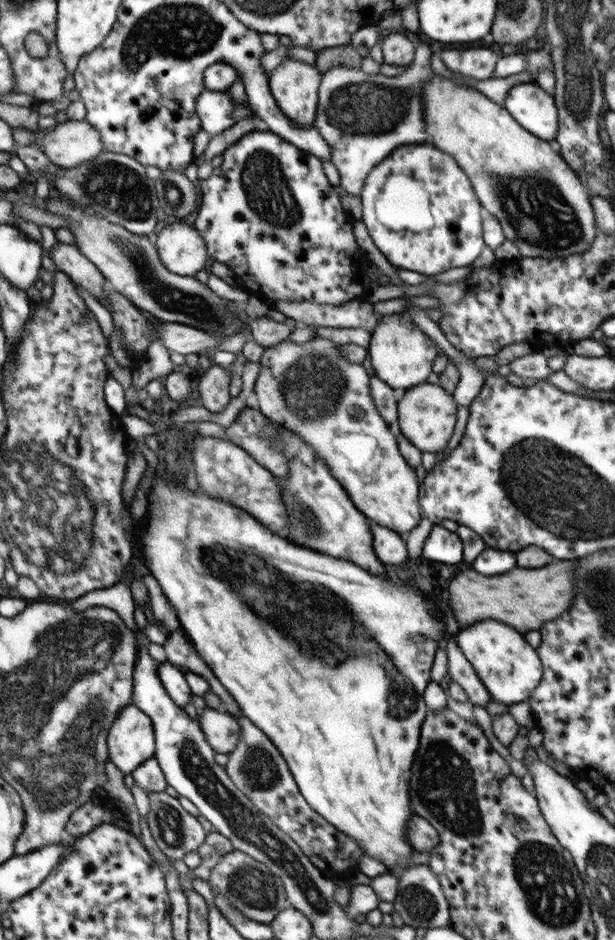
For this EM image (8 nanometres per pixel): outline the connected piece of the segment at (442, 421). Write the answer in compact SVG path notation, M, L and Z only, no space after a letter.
M424 382L400 393L398 400L396 431L406 437L421 453L441 455L452 438L457 422L456 402L452 394L438 384Z

